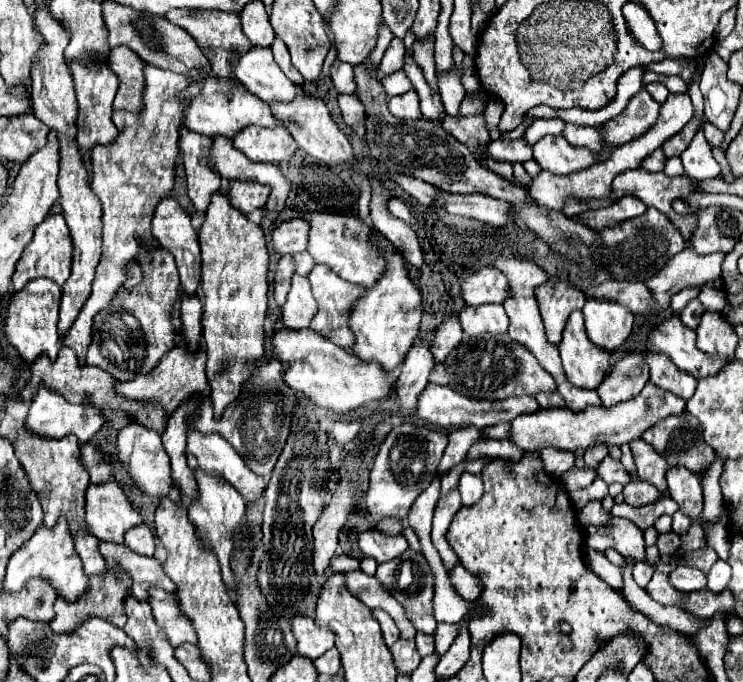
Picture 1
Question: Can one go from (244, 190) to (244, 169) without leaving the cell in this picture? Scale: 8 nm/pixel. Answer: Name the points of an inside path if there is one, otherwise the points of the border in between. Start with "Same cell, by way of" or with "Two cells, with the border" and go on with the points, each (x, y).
Two cells, with the border (226, 182), (228, 180), (254, 181), (255, 183), (262, 183), (266, 184), (266, 186), (270, 186), (270, 195), (266, 206)

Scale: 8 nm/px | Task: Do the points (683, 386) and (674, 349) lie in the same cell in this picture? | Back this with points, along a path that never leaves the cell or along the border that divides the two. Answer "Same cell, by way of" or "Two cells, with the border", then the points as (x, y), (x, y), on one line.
Two cells, with the border (644, 351), (666, 355), (681, 371), (694, 375), (698, 380)

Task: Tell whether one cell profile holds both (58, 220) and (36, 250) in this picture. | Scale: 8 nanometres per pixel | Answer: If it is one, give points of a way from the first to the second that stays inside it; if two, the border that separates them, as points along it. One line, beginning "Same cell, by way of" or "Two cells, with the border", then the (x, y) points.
Same cell, by way of (39, 232)

